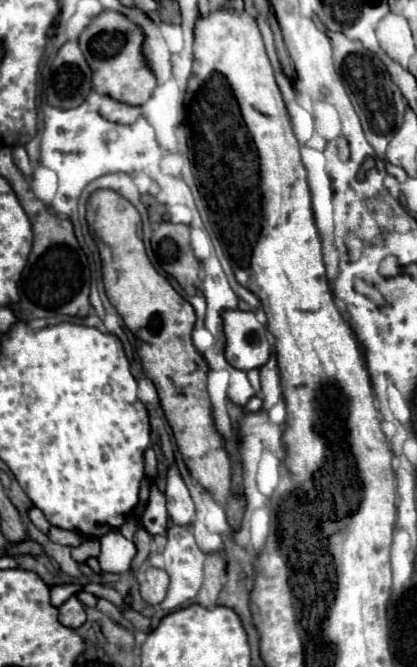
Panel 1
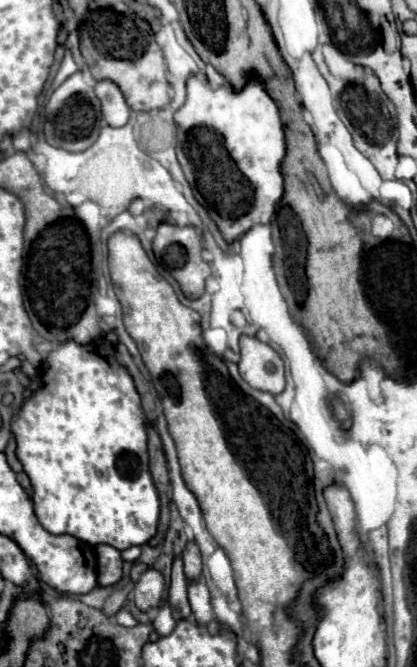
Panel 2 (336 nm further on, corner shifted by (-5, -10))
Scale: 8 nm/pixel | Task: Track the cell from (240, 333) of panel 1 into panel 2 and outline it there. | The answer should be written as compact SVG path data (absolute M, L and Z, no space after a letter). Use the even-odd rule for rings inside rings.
M240 336L240 376L256 390L280 394L284 390L284 364L278 352L256 336Z

